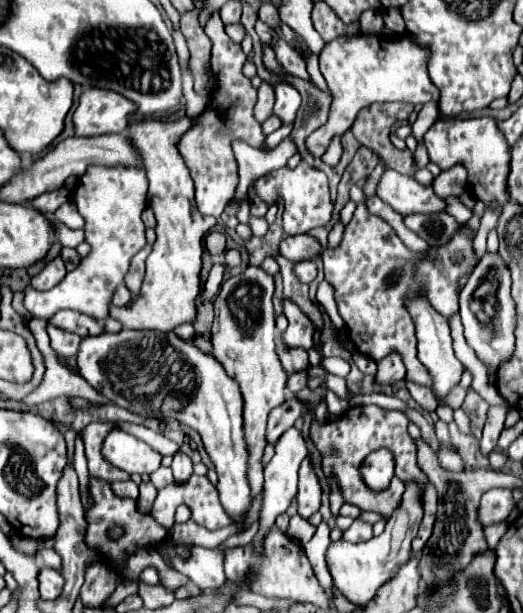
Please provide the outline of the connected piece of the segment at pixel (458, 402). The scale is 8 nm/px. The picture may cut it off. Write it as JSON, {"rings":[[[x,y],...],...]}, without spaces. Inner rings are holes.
{"rings":[[[457,386],[456,390],[455,388],[453,388],[453,390],[451,390],[451,392],[447,394],[447,396],[445,396],[441,400],[438,400],[438,403],[450,406],[453,410],[458,409],[459,407],[461,407],[465,396],[467,395],[467,392],[467,388]]]}

